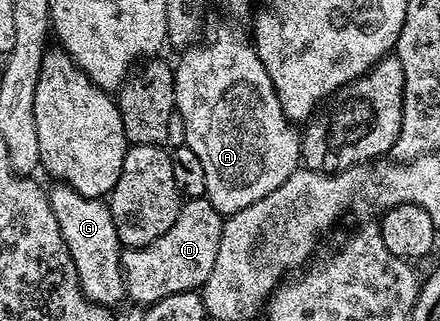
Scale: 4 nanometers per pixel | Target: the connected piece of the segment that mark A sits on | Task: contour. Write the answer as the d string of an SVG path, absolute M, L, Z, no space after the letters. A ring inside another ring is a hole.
M222 36L219 40L214 40L211 44L206 44L203 48L195 47L193 50L186 50L181 53L182 61L176 64L174 68L174 107L176 109L177 119L182 120L182 128L186 131L184 142L192 150L196 150L196 158L200 158L201 164L204 165L204 182L206 183L205 199L210 201L210 205L217 212L223 214L233 214L252 206L260 198L272 194L276 186L280 186L293 174L294 169L299 167L298 160L298 136L294 133L295 125L287 120L284 110L278 101L276 90L272 86L272 78L268 78L268 70L260 62L258 53L251 41L241 40L238 36Z

